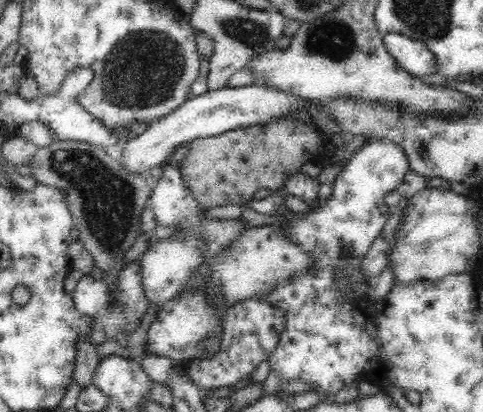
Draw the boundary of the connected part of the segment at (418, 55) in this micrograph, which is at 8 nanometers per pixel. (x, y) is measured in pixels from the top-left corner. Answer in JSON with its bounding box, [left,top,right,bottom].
[383,33,438,76]

